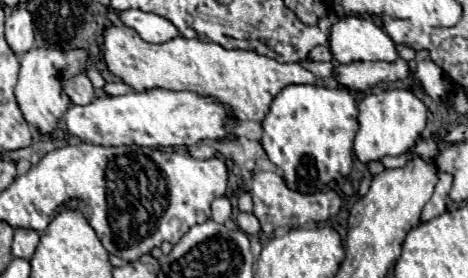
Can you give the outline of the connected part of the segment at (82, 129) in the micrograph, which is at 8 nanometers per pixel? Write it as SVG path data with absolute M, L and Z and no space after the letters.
M150 89L142 93L126 93L120 97L102 95L96 97L90 105L70 105L64 113L64 123L70 135L76 135L82 141L94 145L142 145L142 147L192 147L198 141L230 141L234 139L234 129L240 123L230 115L230 109L216 97L204 97L192 91L168 91L168 89Z

